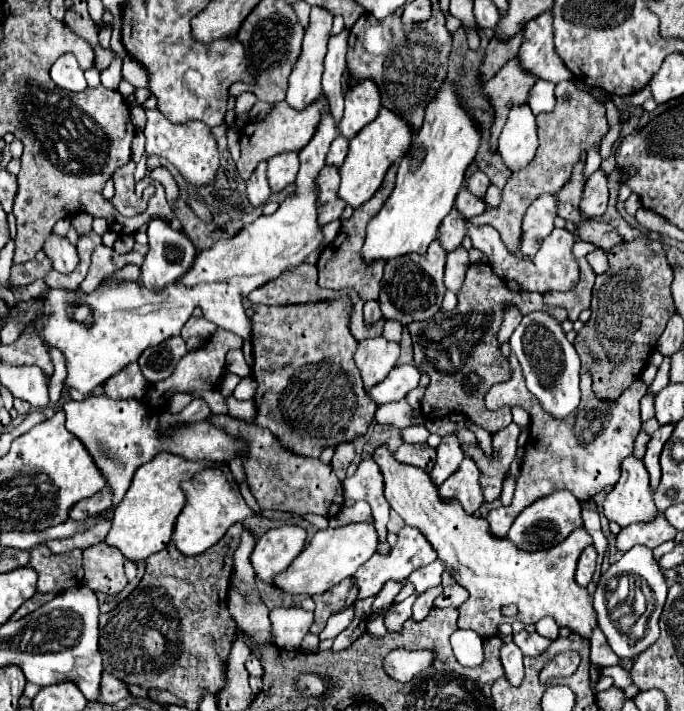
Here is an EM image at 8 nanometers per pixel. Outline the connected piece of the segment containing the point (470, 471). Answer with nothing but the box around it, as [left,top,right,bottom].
[439,457,483,515]

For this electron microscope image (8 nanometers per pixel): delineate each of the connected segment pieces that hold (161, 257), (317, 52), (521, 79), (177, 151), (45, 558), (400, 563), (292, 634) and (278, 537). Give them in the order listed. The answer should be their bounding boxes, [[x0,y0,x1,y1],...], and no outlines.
[[141,219,197,291],[285,7,333,109],[485,57,537,149],[145,109,219,185],[31,545,83,593],[355,527,437,599],[269,607,313,649],[251,525,307,585]]

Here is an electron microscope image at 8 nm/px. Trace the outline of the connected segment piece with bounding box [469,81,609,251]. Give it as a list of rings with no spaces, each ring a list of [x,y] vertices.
[[[573,81],[557,83],[555,95],[557,95],[555,111],[537,115],[539,149],[531,165],[511,173],[507,185],[503,187],[499,207],[489,207],[485,213],[469,221],[471,225],[493,225],[501,233],[501,239],[509,245],[511,251],[515,251],[515,247],[519,245],[521,221],[523,213],[527,211],[527,205],[531,205],[543,193],[557,193],[559,189],[563,189],[563,185],[567,185],[567,181],[571,179],[571,169],[575,167],[575,161],[581,161],[583,151],[587,153],[591,147],[599,147],[603,135],[609,131],[603,103],[599,103],[589,93],[579,91],[573,85]]]

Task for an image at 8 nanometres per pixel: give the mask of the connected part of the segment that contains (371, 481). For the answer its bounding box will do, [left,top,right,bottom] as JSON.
[343,459,389,541]

